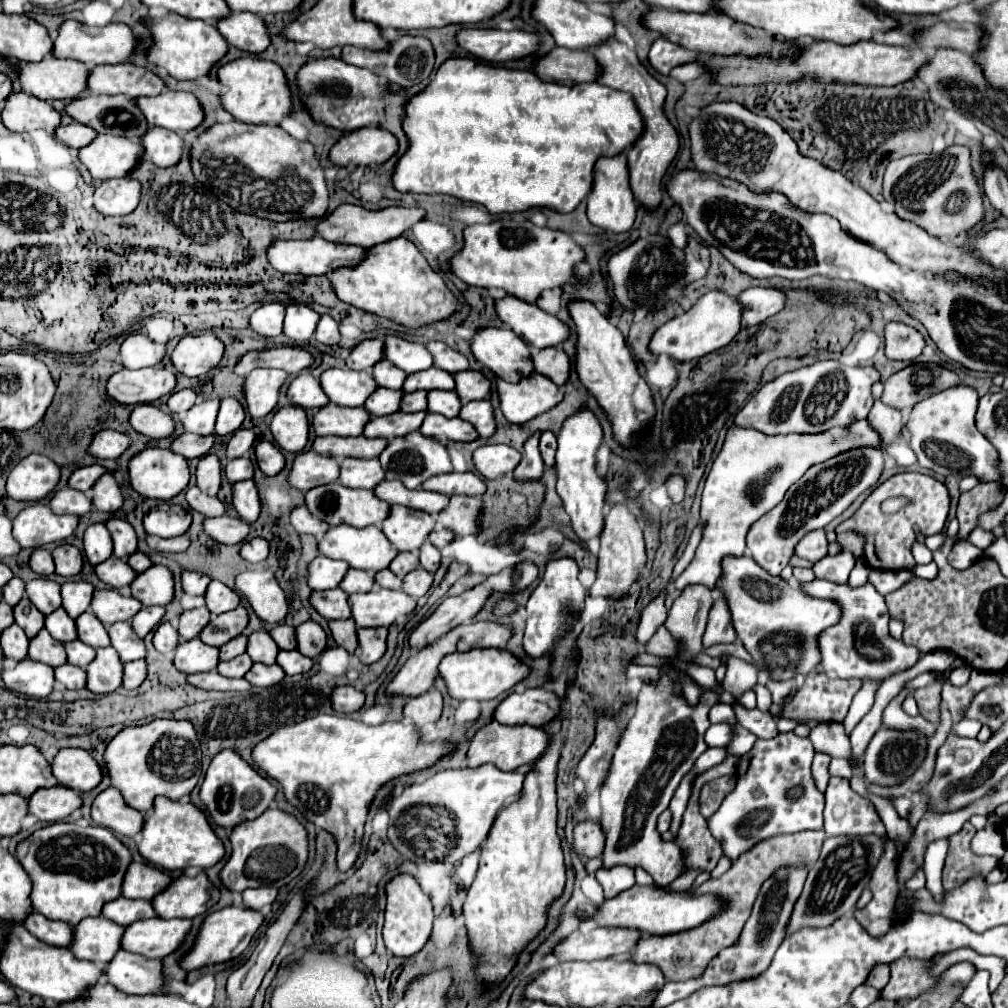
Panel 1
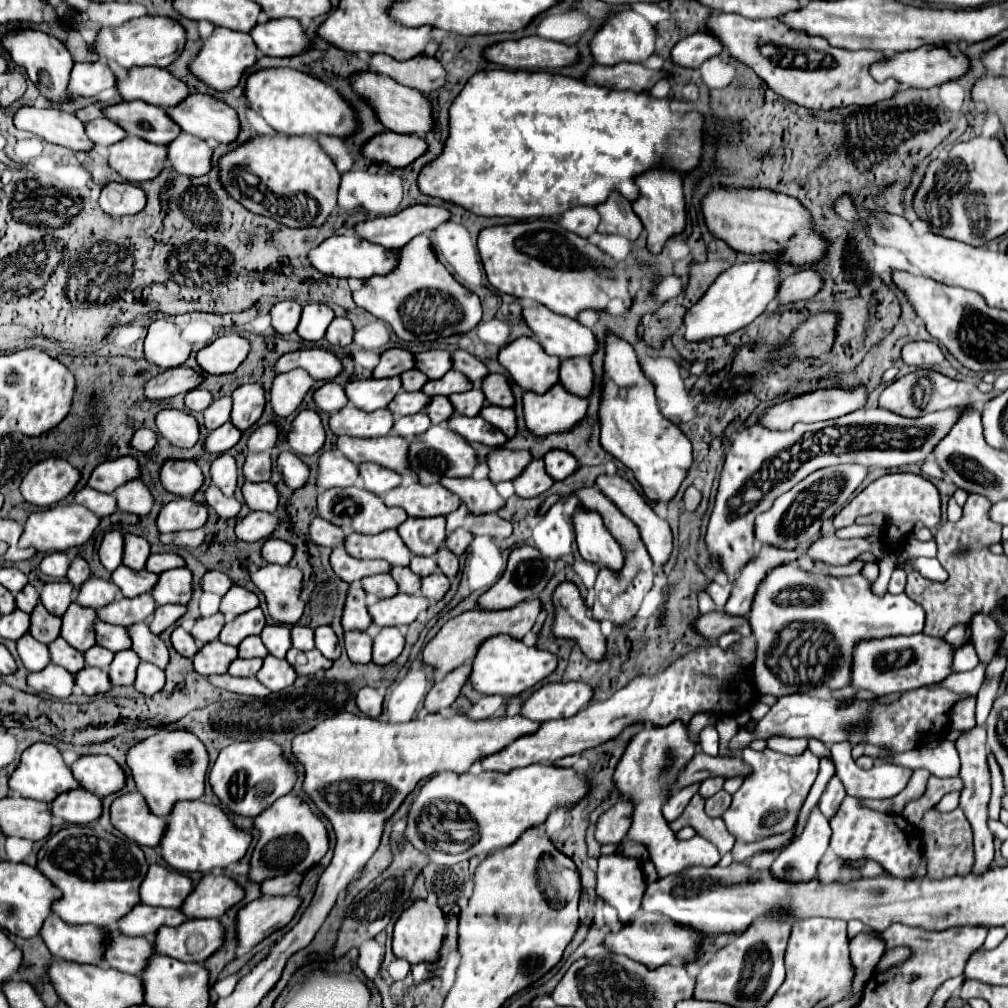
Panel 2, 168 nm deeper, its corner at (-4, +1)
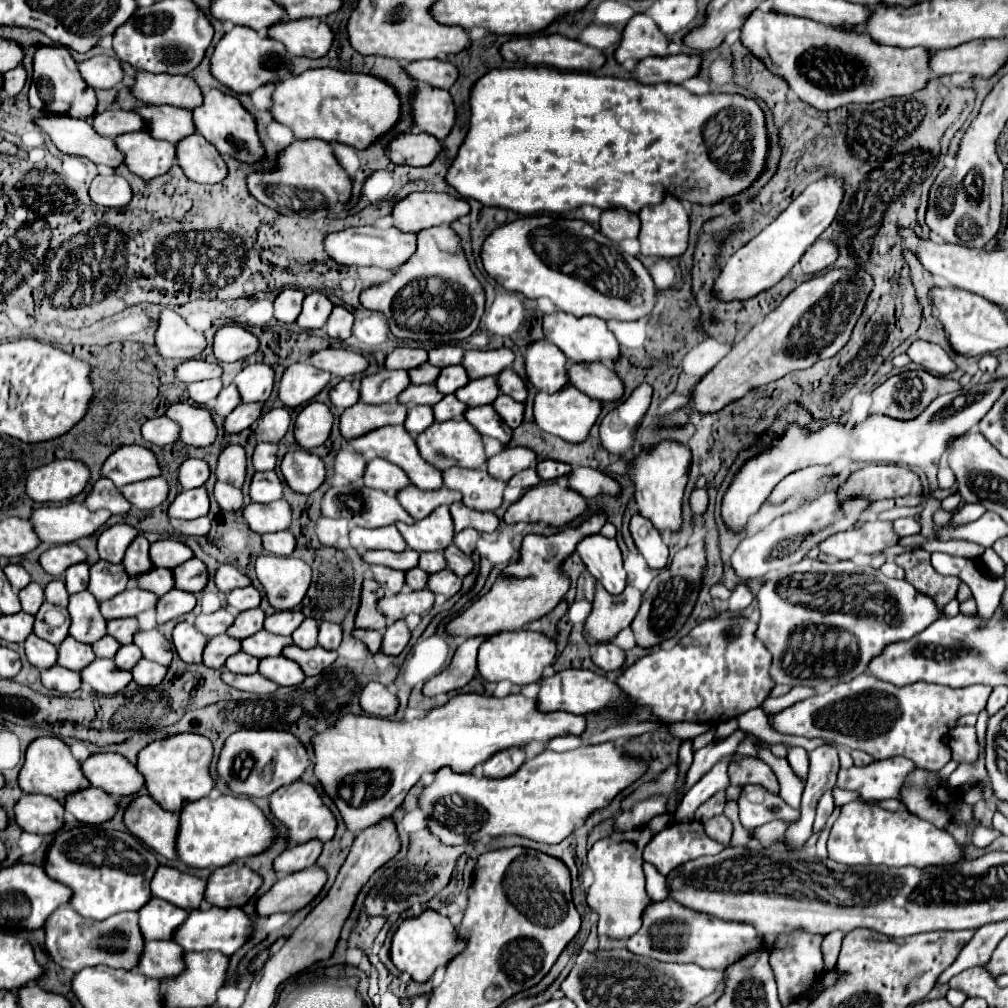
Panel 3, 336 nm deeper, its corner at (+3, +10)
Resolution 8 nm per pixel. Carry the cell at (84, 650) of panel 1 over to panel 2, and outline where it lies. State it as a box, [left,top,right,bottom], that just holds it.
[85,645,115,669]

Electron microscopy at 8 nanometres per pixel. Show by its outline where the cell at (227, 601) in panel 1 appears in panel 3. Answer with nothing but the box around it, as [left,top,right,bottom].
[226,586,260,612]

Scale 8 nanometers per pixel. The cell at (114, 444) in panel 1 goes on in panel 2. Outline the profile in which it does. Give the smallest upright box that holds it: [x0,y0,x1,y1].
[131,429,157,453]

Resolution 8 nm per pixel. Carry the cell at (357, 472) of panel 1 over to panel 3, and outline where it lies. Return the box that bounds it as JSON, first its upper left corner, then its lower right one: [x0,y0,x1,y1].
[362,458,410,494]

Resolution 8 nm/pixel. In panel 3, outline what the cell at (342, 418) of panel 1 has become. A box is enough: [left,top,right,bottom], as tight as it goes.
[340,402,408,440]

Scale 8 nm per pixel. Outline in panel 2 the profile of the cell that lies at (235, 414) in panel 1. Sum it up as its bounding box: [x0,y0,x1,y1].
[231,383,265,429]

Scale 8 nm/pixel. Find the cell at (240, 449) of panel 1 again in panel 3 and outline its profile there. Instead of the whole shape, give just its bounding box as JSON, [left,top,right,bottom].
[254,408,290,442]

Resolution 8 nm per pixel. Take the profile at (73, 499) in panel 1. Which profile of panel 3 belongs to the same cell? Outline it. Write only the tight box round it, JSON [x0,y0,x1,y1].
[84,478,130,514]

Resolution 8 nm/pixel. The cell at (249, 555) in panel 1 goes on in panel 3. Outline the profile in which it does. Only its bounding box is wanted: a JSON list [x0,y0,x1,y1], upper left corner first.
[262,530,296,556]

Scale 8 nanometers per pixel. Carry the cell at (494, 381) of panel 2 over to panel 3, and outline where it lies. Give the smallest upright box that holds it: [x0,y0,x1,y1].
[496,368,526,402]

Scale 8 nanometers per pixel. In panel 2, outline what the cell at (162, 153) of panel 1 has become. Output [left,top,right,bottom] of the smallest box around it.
[167,131,213,177]

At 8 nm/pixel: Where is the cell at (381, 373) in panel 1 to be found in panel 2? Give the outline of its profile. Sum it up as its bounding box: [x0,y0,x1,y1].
[401,369,429,391]

